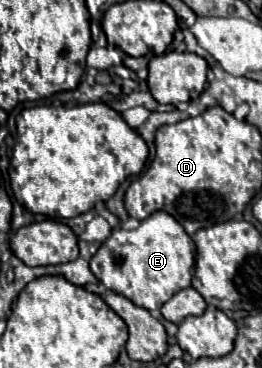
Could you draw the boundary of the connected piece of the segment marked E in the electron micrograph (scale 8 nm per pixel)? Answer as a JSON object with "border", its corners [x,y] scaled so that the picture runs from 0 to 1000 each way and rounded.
{"border":[[[588,576],[557,598],[542,598],[519,625],[435,620],[420,647],[351,696],[344,734],[412,788],[466,799],[489,815],[504,815],[519,832],[542,832],[580,848],[580,842],[603,842],[626,821],[641,821],[679,788],[702,788],[725,777],[725,761],[740,745],[740,658],[649,582]]]}

